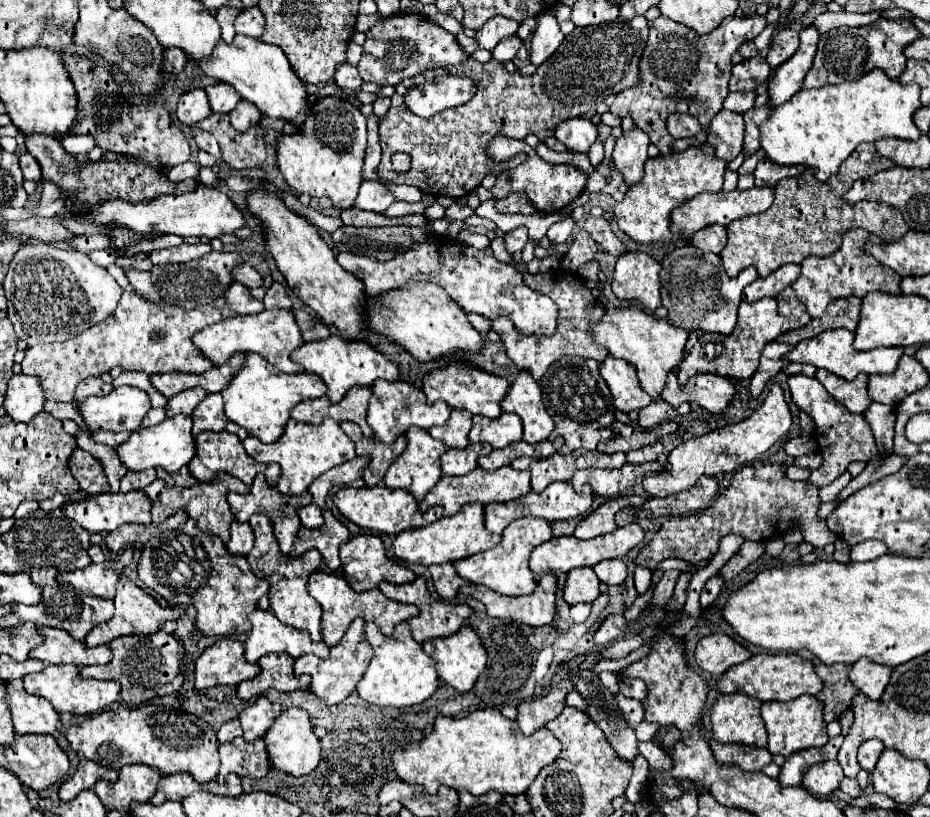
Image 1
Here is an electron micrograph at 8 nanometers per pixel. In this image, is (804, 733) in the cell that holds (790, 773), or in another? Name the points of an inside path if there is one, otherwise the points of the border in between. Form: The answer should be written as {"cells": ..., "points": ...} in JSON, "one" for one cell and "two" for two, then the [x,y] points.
{"cells":"two","points":[[786,757],[809,748],[822,748],[829,742],[830,738]]}

